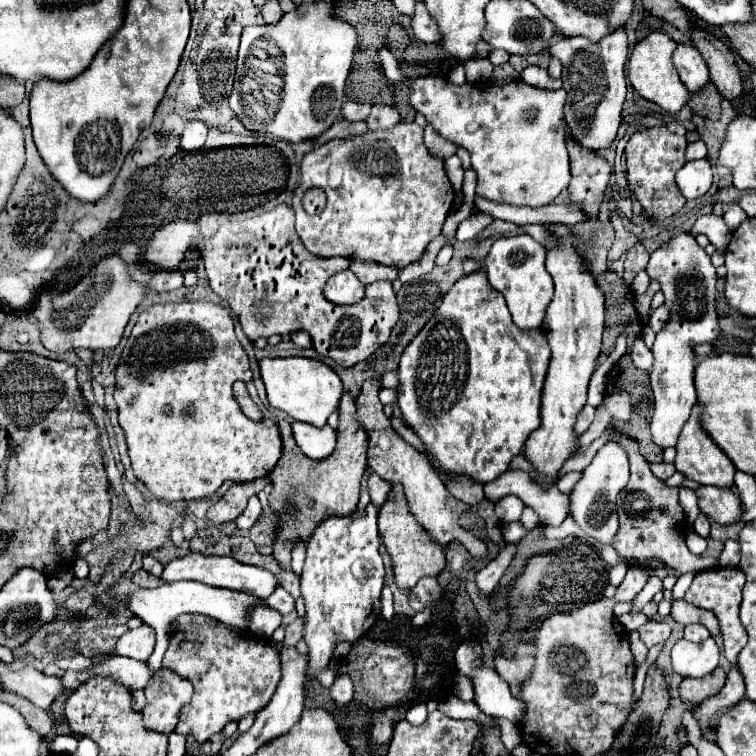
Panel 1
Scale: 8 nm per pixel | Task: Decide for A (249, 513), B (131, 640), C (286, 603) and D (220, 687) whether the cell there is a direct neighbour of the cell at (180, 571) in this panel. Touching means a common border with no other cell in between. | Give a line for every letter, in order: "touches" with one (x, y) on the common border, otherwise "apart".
A: apart
B: apart
C: touches (271, 595)
D: apart

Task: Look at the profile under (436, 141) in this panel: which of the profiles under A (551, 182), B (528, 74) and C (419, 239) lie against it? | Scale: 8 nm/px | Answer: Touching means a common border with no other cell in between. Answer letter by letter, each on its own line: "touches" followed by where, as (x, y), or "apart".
A: touches (442, 135)
B: apart
C: touches (428, 148)

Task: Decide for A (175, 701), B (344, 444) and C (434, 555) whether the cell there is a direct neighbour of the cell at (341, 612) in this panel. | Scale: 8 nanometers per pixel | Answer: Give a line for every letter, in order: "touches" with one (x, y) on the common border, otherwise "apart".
A: apart
B: touches (327, 517)
C: touches (378, 526)

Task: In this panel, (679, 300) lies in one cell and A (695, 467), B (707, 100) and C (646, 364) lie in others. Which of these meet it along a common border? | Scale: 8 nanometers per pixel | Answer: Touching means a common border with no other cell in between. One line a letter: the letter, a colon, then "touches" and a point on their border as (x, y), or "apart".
A: touches (684, 423)
B: apart
C: touches (653, 361)

